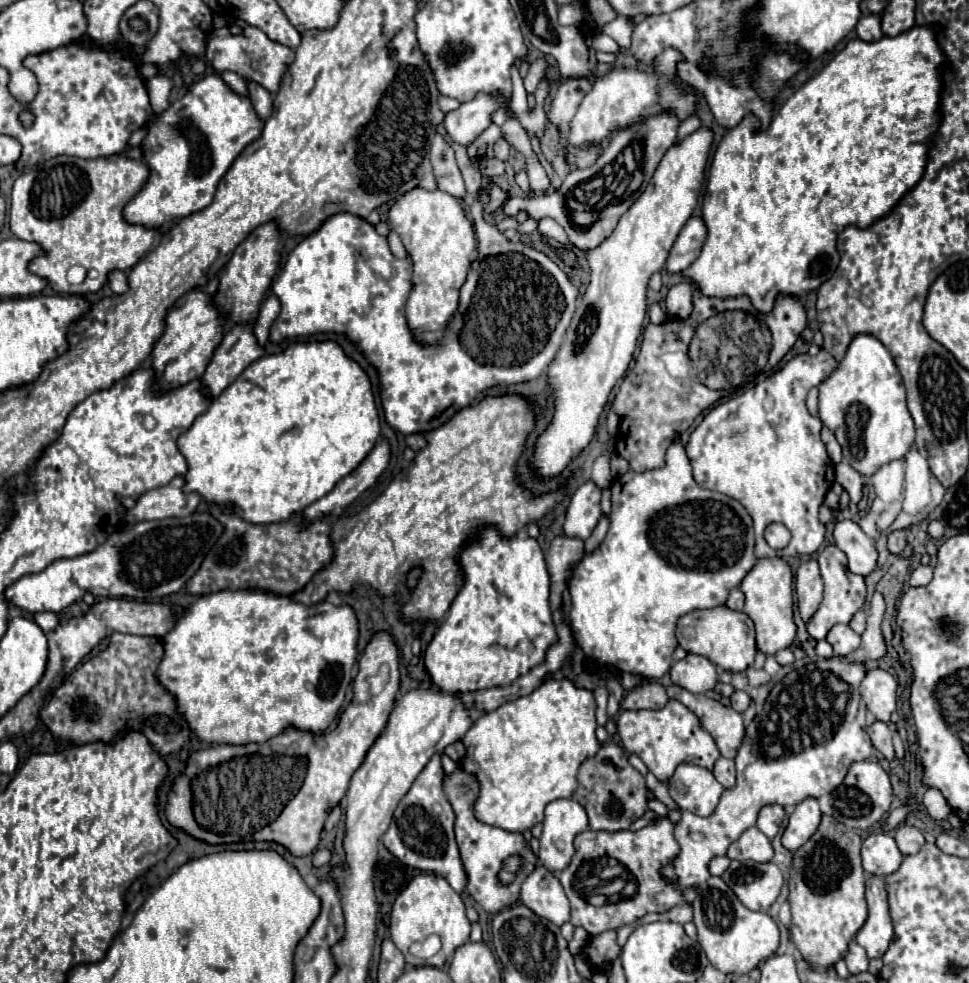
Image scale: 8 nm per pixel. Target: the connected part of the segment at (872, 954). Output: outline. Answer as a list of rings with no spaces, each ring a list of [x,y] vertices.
[[[867,876],[865,886],[869,916],[863,928],[859,928],[859,932],[855,934],[855,942],[867,950],[869,958],[881,958],[893,938],[893,924],[887,908],[887,892],[883,878],[879,876]]]

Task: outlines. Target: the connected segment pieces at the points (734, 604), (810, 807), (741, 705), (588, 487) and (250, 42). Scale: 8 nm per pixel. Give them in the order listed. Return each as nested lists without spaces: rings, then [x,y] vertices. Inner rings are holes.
[[[733,588],[731,594],[729,594],[729,598],[727,598],[727,606],[731,610],[743,610],[743,602],[745,602],[745,596],[743,596],[741,588]]]
[[[807,798],[803,802],[799,802],[795,806],[795,812],[789,816],[789,824],[783,832],[781,844],[795,852],[797,848],[801,848],[817,830],[821,822],[821,810],[815,798]]]
[[[737,690],[733,696],[731,696],[731,706],[737,710],[737,712],[745,712],[751,704],[751,696],[747,692],[741,692]]]
[[[587,482],[577,488],[577,492],[571,496],[571,504],[567,508],[565,516],[565,534],[569,538],[579,538],[587,540],[597,526],[601,518],[601,490],[593,484]]]
[[[227,24],[223,28],[211,30],[205,58],[217,72],[237,72],[245,80],[255,80],[255,84],[263,84],[263,88],[275,94],[283,82],[283,72],[287,72],[295,60],[295,52],[283,44],[271,42],[259,28],[247,24]]]

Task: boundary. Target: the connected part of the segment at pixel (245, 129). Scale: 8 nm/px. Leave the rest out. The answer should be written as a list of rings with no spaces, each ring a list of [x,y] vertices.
[[[209,74],[161,116],[155,116],[151,126],[143,140],[143,162],[149,166],[151,176],[141,192],[127,202],[123,216],[131,224],[167,228],[173,220],[211,204],[219,180],[239,152],[261,136],[263,120],[255,114],[247,96],[231,92],[219,74]]]

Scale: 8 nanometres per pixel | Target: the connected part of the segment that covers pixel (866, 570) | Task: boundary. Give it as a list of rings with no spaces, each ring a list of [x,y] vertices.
[[[841,520],[833,530],[833,542],[847,554],[847,568],[853,574],[869,576],[877,564],[877,550],[875,542],[853,522]]]

